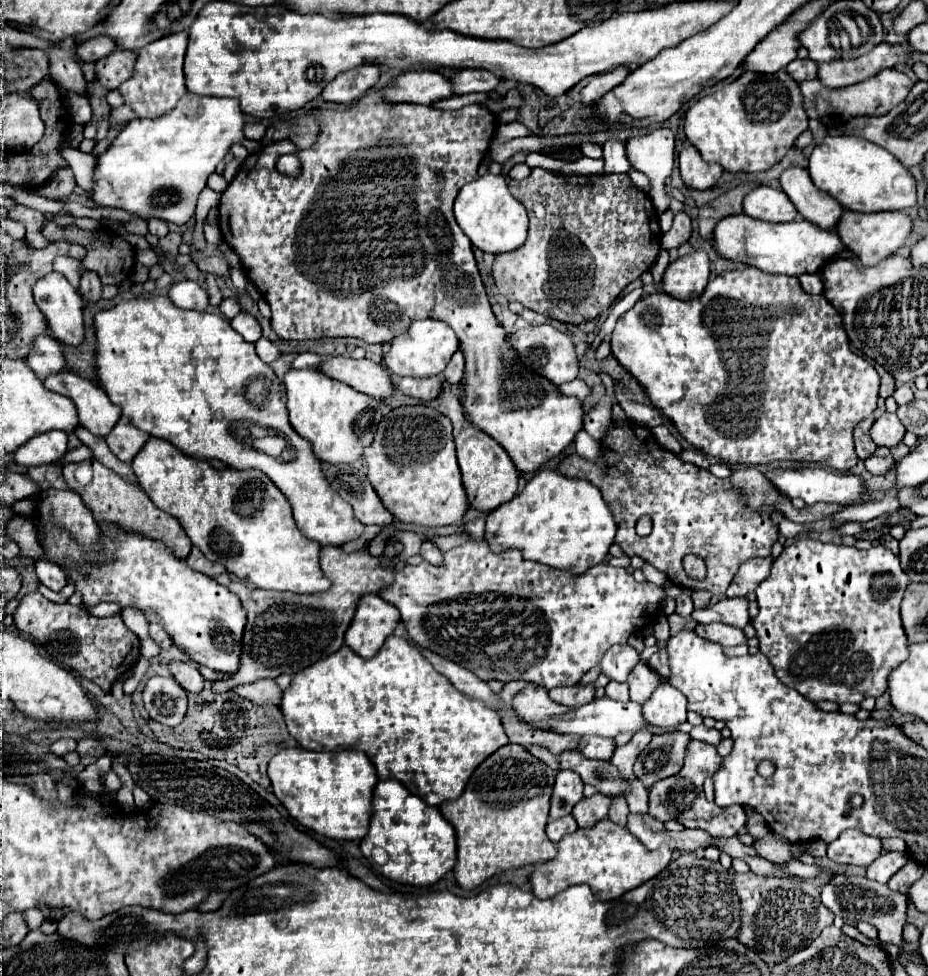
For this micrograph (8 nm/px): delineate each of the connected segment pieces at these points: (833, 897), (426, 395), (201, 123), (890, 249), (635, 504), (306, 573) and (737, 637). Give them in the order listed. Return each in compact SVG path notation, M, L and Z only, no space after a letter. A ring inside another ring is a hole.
M837 875L833 879L833 883L823 887L821 899L835 915L843 917L845 921L853 921L853 925L859 921L867 921L867 923L875 925L875 929L879 931L881 943L893 943L897 947L903 945L901 931L905 925L905 911L907 911L907 897L903 893L891 891L887 885L873 883L867 877Z
M401 377L397 381L397 389L403 391L409 397L421 399L421 401L431 401L441 395L445 383L441 383L441 377Z
M187 93L167 115L127 123L107 151L97 157L93 171L95 185L89 197L101 207L125 209L141 219L163 219L185 225L195 215L197 197L207 177L234 144L244 146L250 153L259 148L258 142L243 137L239 101Z
M843 211L835 229L843 245L849 251L853 251L863 265L877 265L881 259L887 259L905 243L905 239L911 233L911 219L903 211L883 211L883 213Z
M633 421L611 423L607 427L595 461L567 453L557 471L601 487L603 499L617 523L615 543L627 557L641 557L679 587L707 589L713 597L723 597L739 565L753 557L769 557L773 543L779 539L779 527L771 521L775 507L751 509L743 501L743 491L735 489L729 479L719 479L707 469L681 461L657 443L649 427ZM641 515L651 515L653 519L649 537L635 533L635 523ZM689 553L705 559L707 579L695 581L685 575L681 561Z
M151 437L141 453L133 459L133 471L149 495L149 499L165 513L179 519L187 537L193 545L197 545L203 555L211 561L225 565L229 573L239 577L241 581L249 581L259 589L273 591L291 591L291 593L321 593L331 587L331 581L323 575L319 565L319 549L321 545L309 537L305 537L291 513L291 505L287 497L275 487L275 483L257 469L237 471L237 469L213 469L203 459L193 459L173 447L169 441Z
M707 623L707 625L697 625L695 633L703 639L709 639L713 643L719 643L723 647L735 647L741 643L747 643L747 637L741 629L729 627L725 623Z

